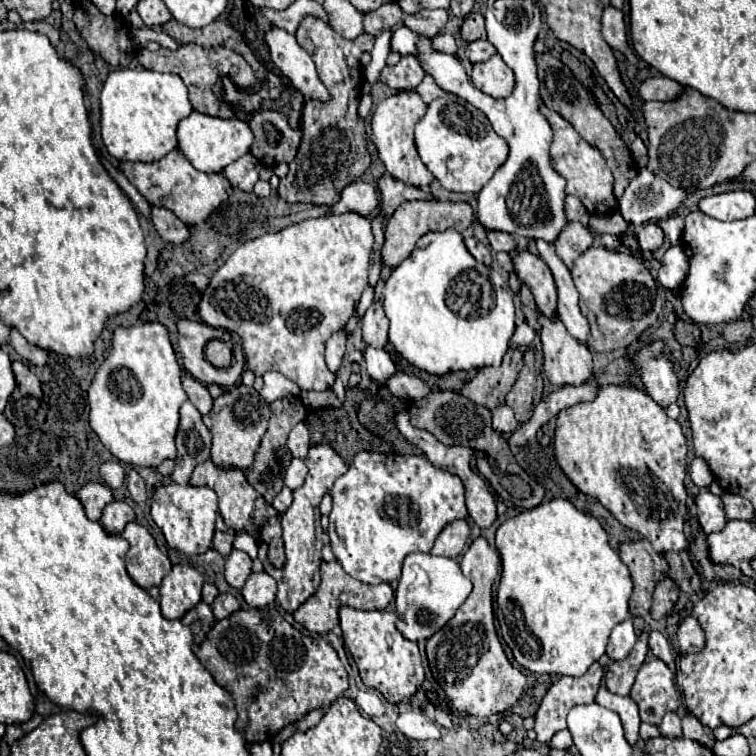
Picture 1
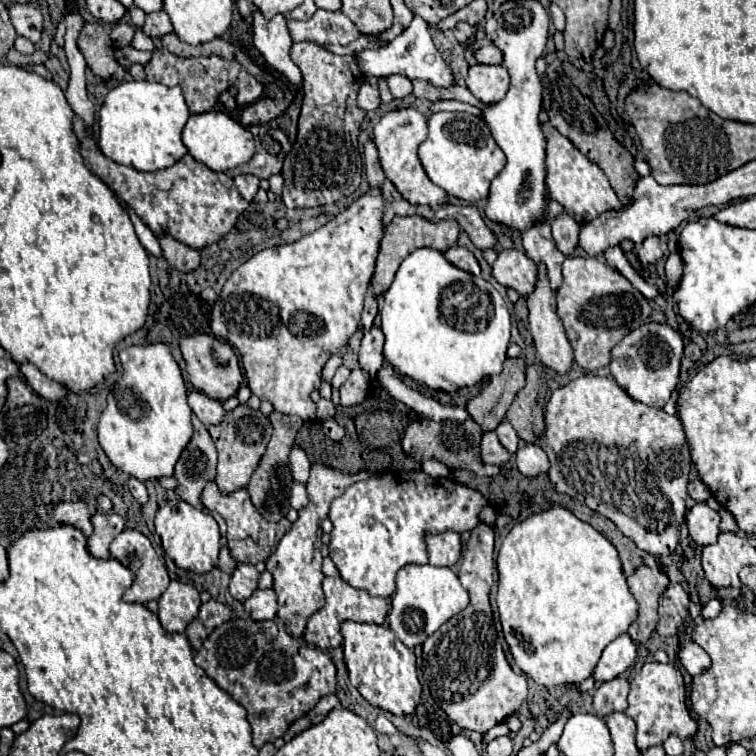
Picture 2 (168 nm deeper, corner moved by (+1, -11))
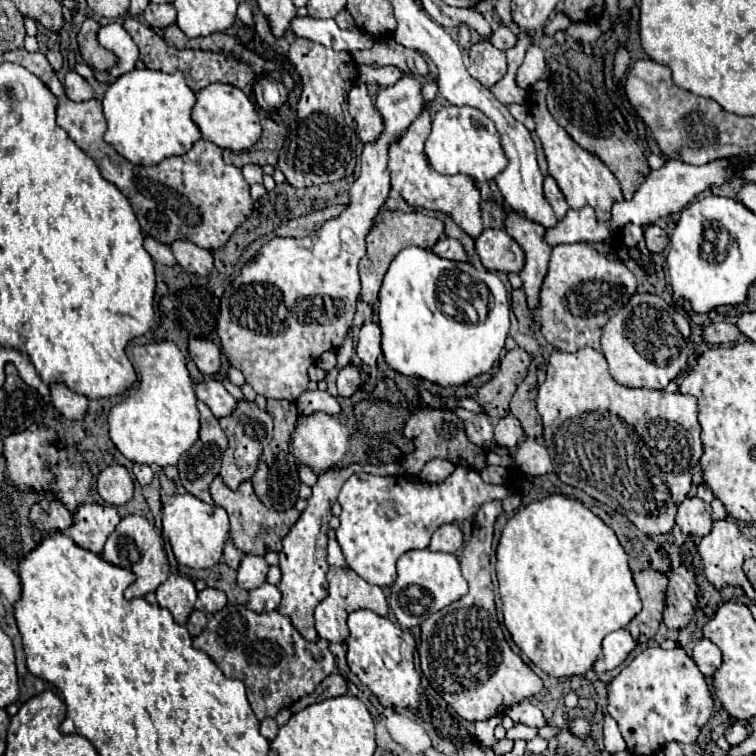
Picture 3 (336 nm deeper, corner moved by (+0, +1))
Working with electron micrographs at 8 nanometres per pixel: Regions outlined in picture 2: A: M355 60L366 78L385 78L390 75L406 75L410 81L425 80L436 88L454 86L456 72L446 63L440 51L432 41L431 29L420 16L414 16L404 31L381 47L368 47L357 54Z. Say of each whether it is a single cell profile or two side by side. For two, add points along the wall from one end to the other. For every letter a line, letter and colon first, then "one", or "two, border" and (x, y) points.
A: one

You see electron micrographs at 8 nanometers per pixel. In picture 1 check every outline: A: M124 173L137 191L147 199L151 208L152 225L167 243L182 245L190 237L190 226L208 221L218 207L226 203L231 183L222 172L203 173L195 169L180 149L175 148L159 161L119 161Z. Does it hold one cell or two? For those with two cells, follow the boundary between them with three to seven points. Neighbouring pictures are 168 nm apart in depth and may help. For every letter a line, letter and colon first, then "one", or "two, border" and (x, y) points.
A: two, border (152, 206), (158, 205), (167, 208), (189, 226)

